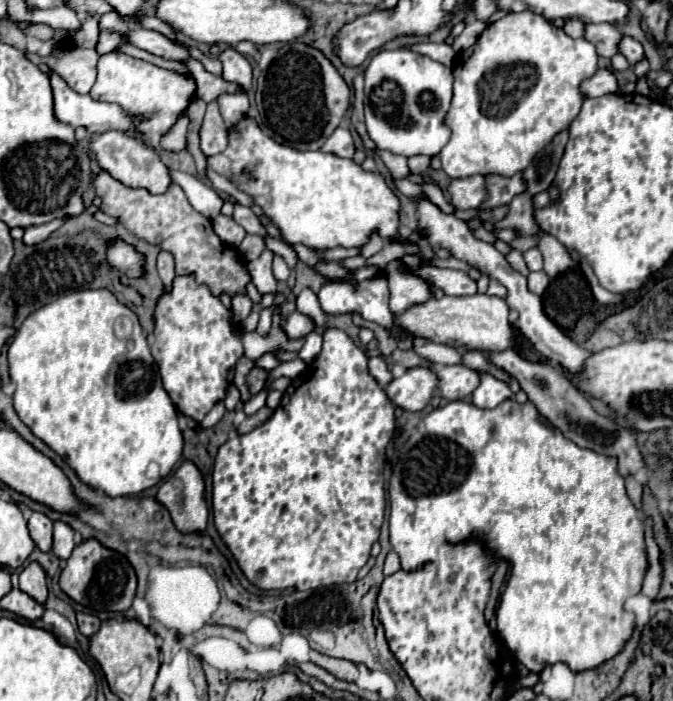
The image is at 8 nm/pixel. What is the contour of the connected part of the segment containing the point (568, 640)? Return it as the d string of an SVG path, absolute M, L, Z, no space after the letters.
M508 398L500 406L492 410L476 408L468 402L456 400L448 402L440 408L434 408L426 418L424 426L416 430L406 444L398 452L398 462L392 468L392 476L388 482L388 494L390 494L390 544L394 552L400 556L400 568L406 572L414 572L422 568L426 562L436 562L438 548L442 544L462 544L468 540L476 540L484 544L488 550L496 554L496 558L506 560L510 564L510 578L506 584L506 590L498 596L498 608L496 608L496 622L498 622L498 638L502 638L502 644L510 654L522 662L530 672L540 672L548 664L566 662L570 664L572 672L582 672L600 666L602 662L614 658L624 644L628 642L632 630L634 630L634 614L624 610L626 598L634 596L642 588L644 572L648 566L646 560L646 544L644 544L644 526L640 520L640 512L634 508L632 500L626 494L624 478L616 470L614 458L606 458L602 454L596 454L594 450L586 450L570 442L562 436L562 432L554 426L550 426L536 406L532 402L518 404L516 400Z

